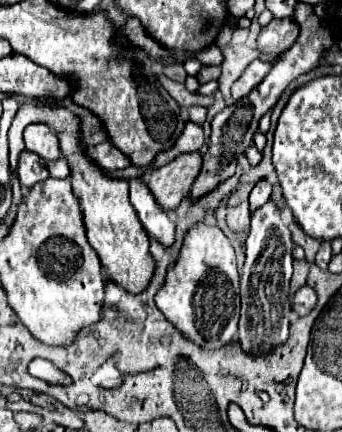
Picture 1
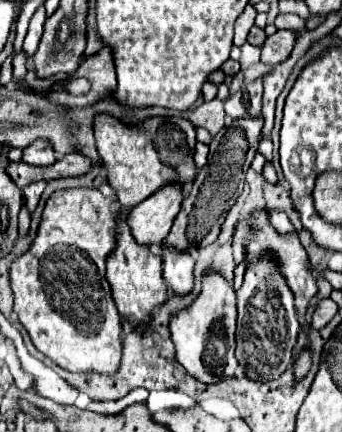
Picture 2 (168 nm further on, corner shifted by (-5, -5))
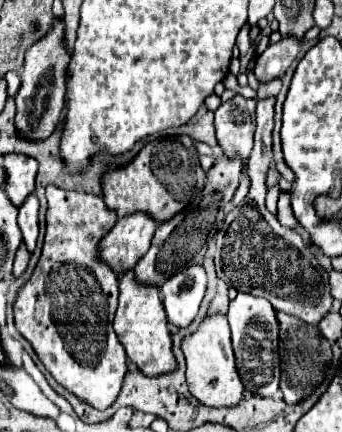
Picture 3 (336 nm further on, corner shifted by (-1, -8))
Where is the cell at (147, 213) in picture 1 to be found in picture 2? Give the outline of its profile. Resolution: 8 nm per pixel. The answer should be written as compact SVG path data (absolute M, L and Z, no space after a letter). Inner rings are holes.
M161 247L161 255L163 255L163 277L169 285L169 289L175 295L189 295L193 291L193 267L195 267L195 259L191 257L191 253L171 253L171 249L163 249Z

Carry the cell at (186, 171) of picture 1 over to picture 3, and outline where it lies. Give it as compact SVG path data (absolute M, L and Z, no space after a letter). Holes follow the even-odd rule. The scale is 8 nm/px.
M143 212L119 218L113 230L101 240L99 256L119 274L131 270L151 246L151 236L155 236L157 226L157 220L151 220Z

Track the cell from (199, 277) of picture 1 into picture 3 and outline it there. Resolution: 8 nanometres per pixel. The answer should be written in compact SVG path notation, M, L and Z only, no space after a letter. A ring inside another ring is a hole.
M221 312L207 314L199 328L183 338L181 350L187 360L187 384L191 394L207 406L235 406L243 398L243 384L235 368L235 358L231 350L231 334L227 316Z

